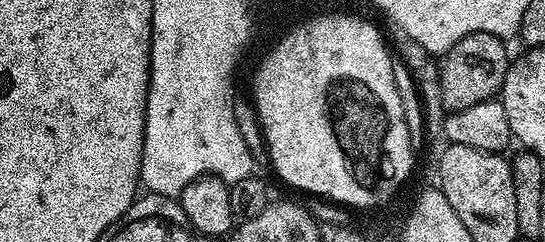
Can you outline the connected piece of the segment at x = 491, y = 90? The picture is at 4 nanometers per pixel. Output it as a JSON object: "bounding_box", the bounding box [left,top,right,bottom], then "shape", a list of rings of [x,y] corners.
{"bounding_box":[441,33,511,110],"shape":[[[472,33],[455,43],[444,54],[441,65],[441,101],[446,110],[475,107],[475,103],[494,100],[511,64],[506,42],[490,33]]]}

